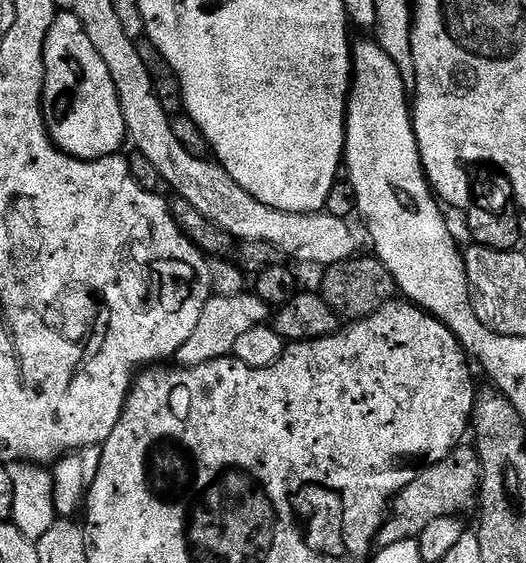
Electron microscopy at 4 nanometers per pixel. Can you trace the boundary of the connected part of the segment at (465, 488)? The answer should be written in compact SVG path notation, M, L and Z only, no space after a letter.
M472 445L455 447L445 459L417 470L411 481L396 494L384 524L376 533L375 546L389 547L398 545L398 541L419 539L422 529L426 529L430 521L436 521L447 515L460 517L463 516L463 511L468 511L471 507L473 510L477 506L479 493L480 454Z

